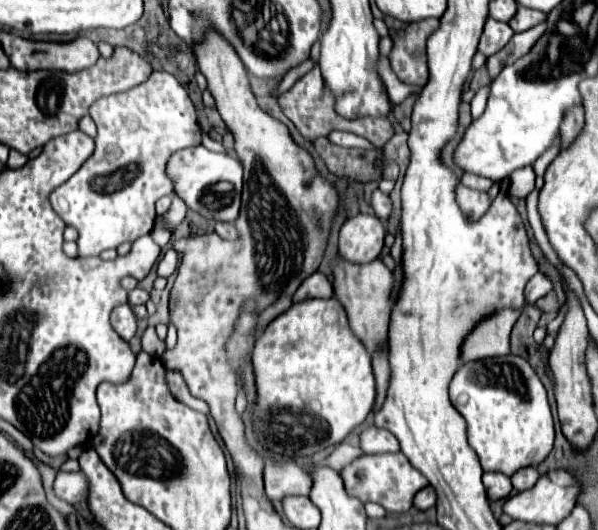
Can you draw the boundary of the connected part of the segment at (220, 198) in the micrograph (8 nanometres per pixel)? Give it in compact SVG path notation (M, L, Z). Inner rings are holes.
M203 145L181 149L175 157L169 159L167 173L175 181L175 193L185 201L185 205L205 219L215 221L235 221L241 205L241 187L243 187L243 165L237 157L227 153L215 153Z

